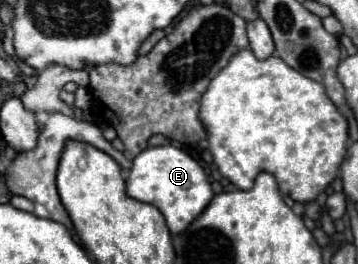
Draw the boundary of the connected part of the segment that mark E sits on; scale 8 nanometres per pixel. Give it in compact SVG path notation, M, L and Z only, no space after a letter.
M161 145L147 147L135 157L127 177L127 195L155 205L163 213L169 231L177 235L185 231L185 227L189 227L189 223L209 205L209 199L213 199L213 189L203 167L191 155L175 145Z

